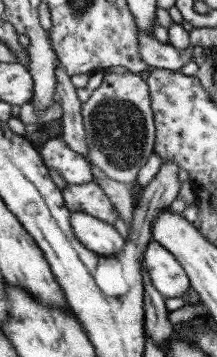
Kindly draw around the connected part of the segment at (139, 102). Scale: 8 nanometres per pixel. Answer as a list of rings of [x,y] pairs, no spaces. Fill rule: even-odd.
[[[111,67],[91,100],[82,106],[90,162],[113,180],[130,186],[138,182],[139,173],[154,154],[157,128],[149,87],[145,74]]]

